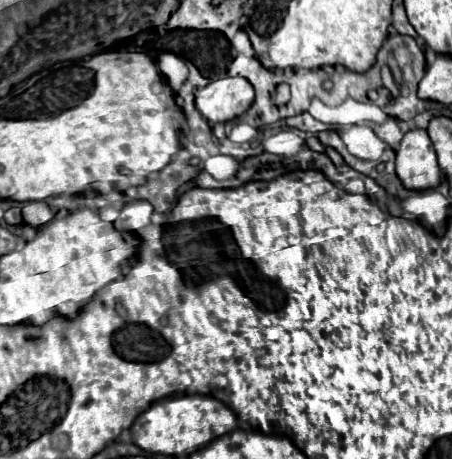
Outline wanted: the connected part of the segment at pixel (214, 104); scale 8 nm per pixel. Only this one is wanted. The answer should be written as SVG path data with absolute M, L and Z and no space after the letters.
M244 77L218 79L196 91L196 109L210 123L226 123L248 111L254 89Z

